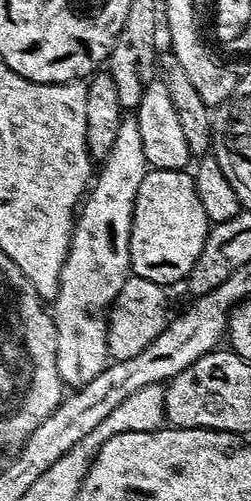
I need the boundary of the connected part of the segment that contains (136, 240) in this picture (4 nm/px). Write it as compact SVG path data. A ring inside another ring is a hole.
M150 169L135 197L129 242L132 274L162 285L177 283L180 279L181 282L188 280L199 253L203 253L210 226L207 213L203 213L199 193L195 193L195 181L188 170Z

